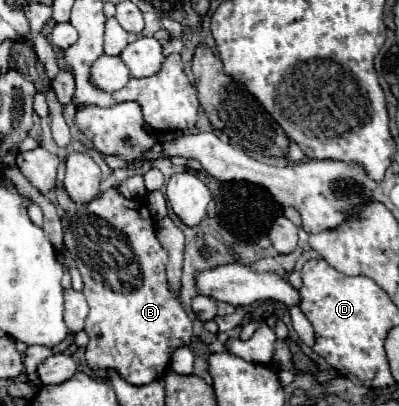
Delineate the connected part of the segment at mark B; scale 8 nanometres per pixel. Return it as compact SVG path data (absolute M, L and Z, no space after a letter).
M109 188L69 218L65 244L85 282L83 292L89 304L89 316L85 320L85 332L89 334L85 352L87 364L91 368L115 368L121 378L135 386L161 380L173 352L181 346L189 346L193 332L191 320L181 306L179 292L175 292L167 282L167 252L155 236L155 222L147 206L141 204L141 210L137 210L131 200L123 198L115 188Z

